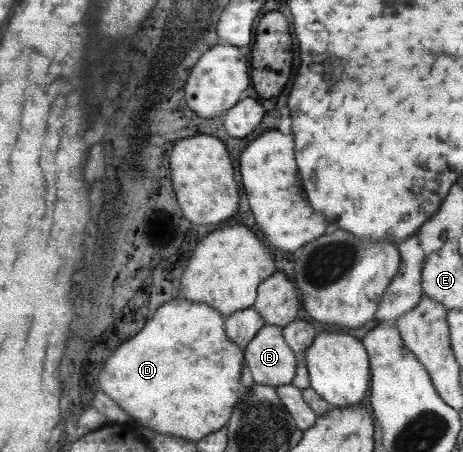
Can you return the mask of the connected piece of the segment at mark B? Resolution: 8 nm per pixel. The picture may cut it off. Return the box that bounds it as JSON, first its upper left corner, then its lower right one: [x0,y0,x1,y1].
[244,325,299,388]

